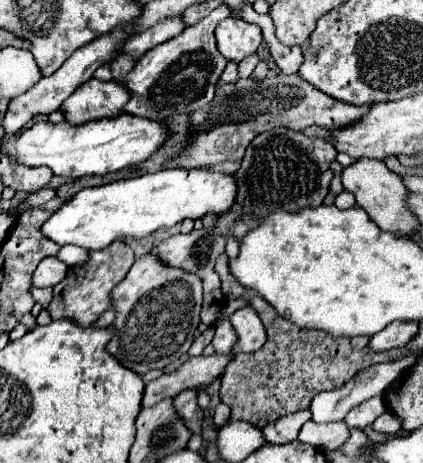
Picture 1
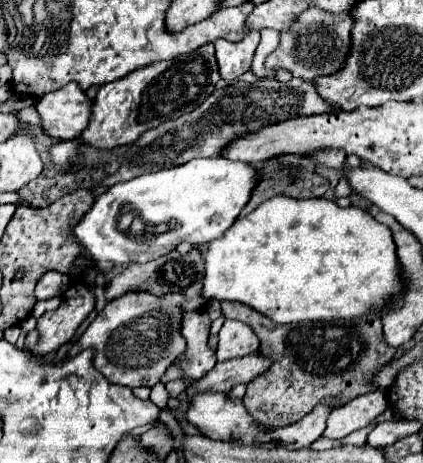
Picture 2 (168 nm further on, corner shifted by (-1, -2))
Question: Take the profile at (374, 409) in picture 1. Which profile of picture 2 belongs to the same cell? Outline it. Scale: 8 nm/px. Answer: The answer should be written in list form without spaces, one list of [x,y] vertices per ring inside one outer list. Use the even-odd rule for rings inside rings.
[[[375,389],[373,393],[353,399],[349,405],[343,405],[339,409],[333,409],[327,417],[327,427],[323,431],[323,437],[327,439],[343,439],[351,431],[357,431],[365,425],[369,425],[377,415],[381,415],[389,407],[385,391]]]

